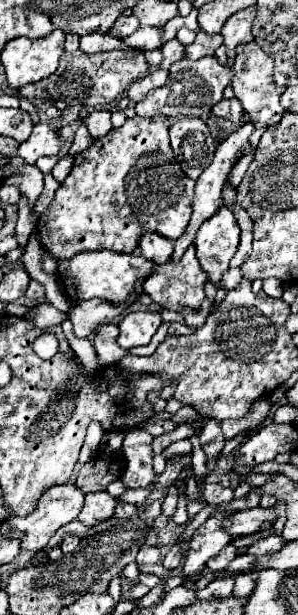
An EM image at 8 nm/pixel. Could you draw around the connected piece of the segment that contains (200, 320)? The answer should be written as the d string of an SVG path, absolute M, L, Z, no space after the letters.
M205 298L199 311L183 311L183 317L185 317L185 323L191 325L191 327L201 327L205 323L205 319L210 314L210 307L213 300Z

